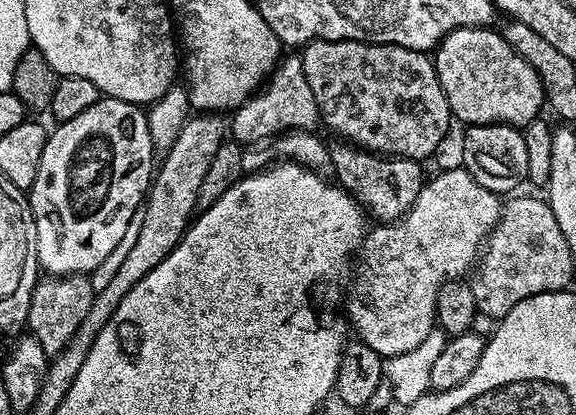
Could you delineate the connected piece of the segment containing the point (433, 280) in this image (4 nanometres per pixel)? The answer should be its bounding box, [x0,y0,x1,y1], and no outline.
[344,166,499,358]

